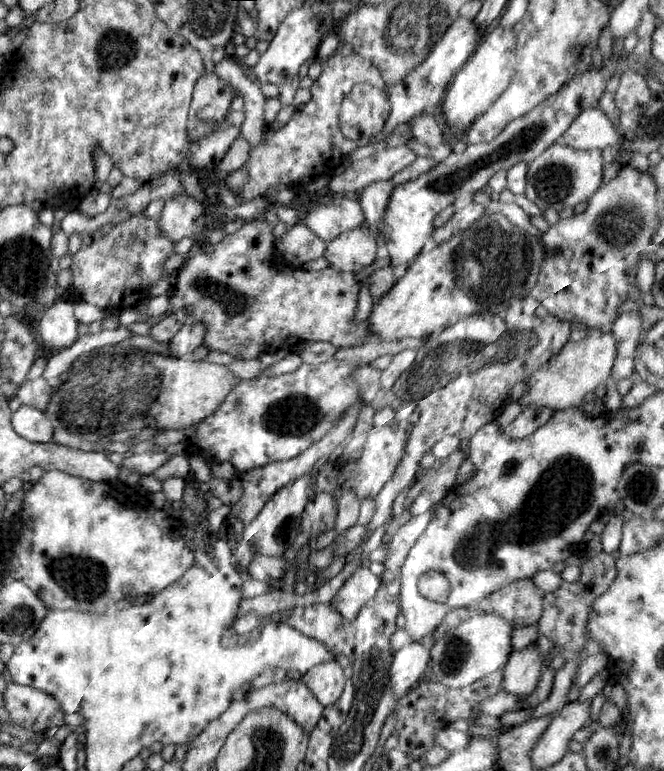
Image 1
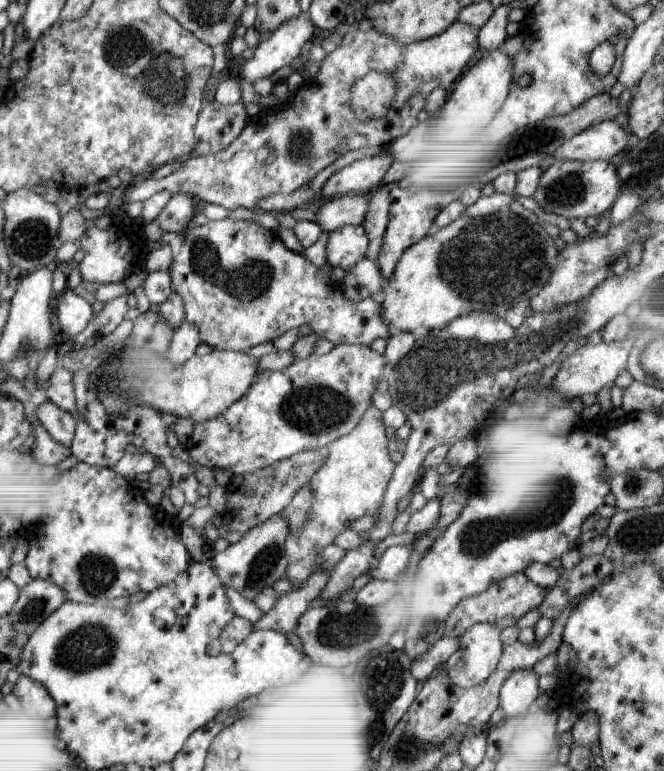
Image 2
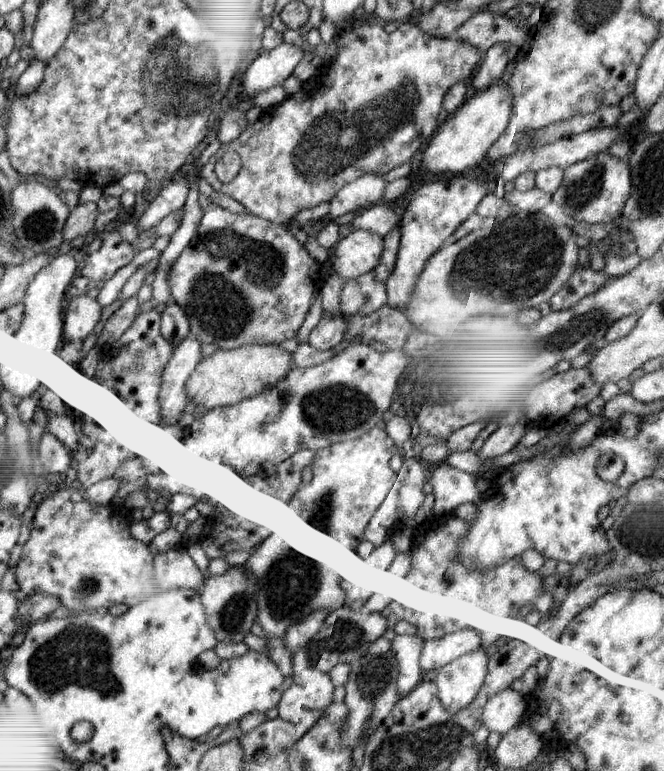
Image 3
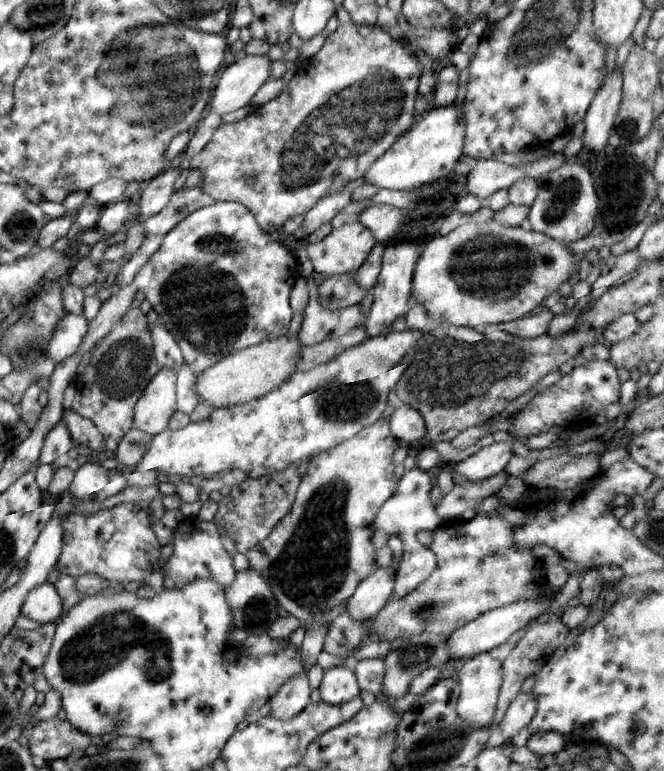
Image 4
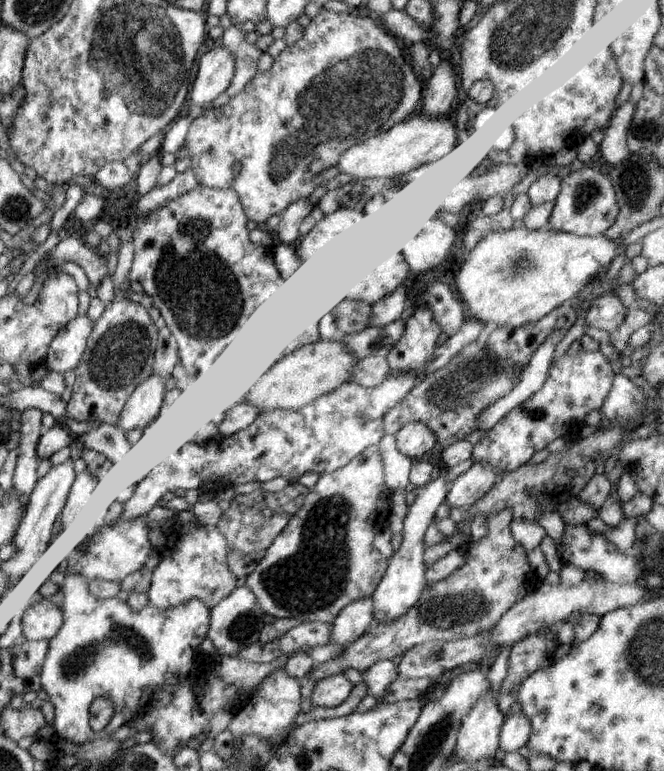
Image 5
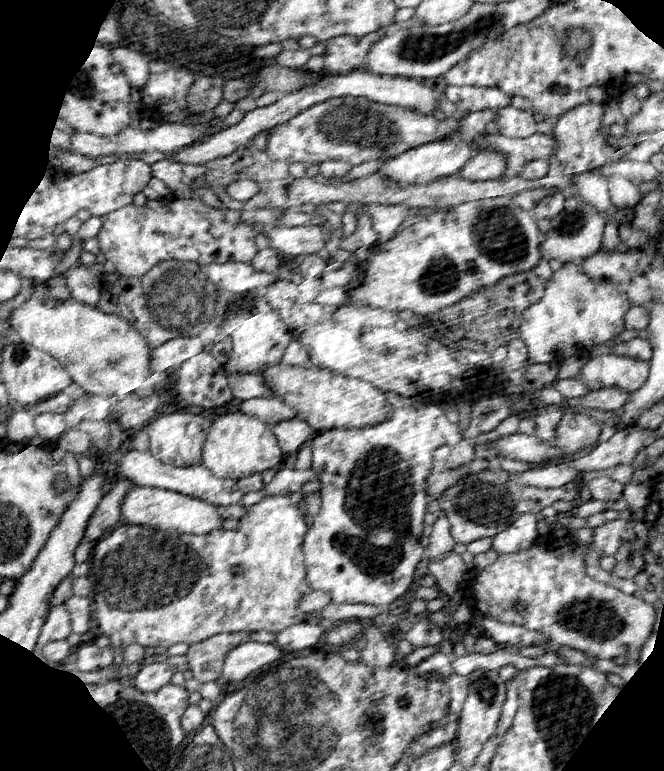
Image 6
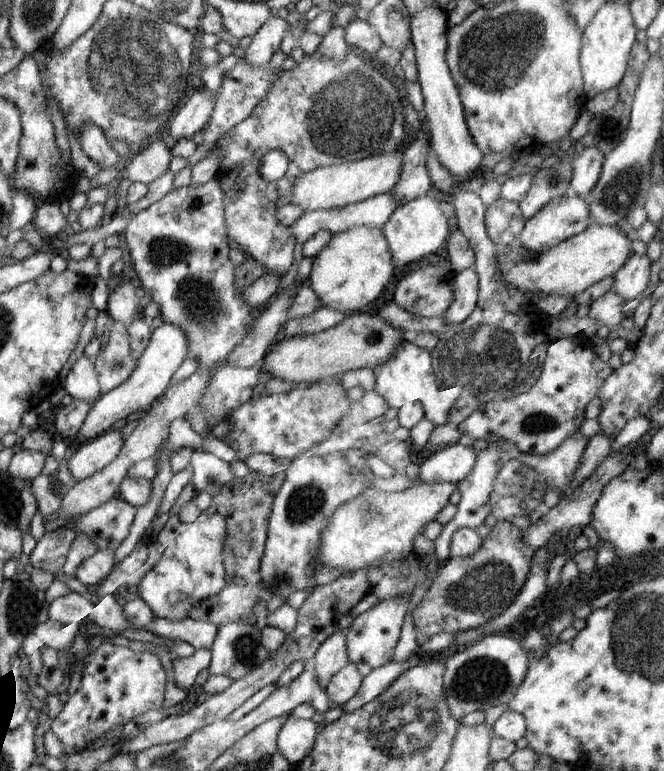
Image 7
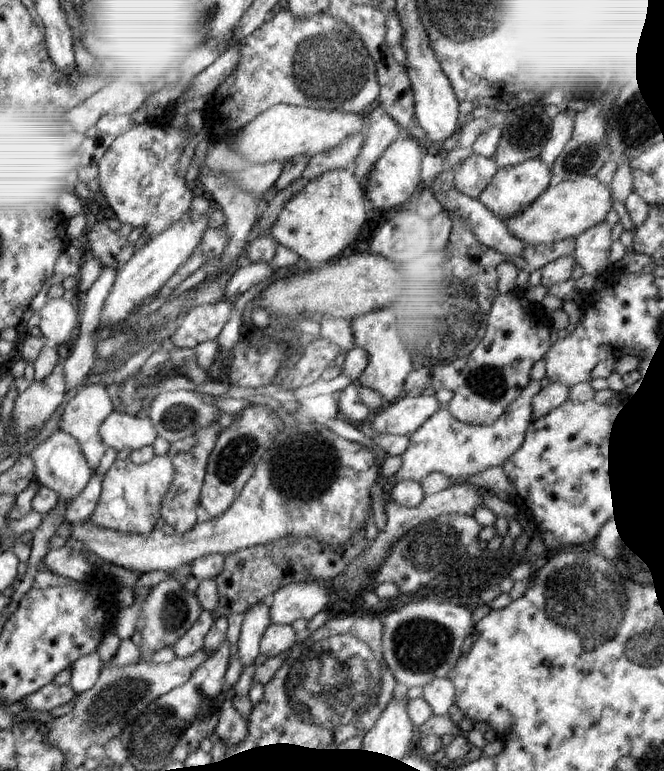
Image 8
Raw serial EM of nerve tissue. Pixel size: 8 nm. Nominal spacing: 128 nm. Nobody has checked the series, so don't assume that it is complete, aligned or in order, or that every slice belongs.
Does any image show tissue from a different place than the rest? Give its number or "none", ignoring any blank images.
none

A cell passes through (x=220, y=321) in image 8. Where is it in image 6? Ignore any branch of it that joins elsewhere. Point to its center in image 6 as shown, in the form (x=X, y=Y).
(x=364, y=545)

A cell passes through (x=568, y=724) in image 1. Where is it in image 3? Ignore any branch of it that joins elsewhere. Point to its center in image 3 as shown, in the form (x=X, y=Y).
(x=518, y=747)

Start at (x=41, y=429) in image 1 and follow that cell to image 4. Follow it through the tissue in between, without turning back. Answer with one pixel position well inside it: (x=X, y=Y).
(x=59, y=442)

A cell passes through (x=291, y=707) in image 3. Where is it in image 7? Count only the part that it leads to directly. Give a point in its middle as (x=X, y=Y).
(x=343, y=686)

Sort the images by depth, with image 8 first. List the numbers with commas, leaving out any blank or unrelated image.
8, 7, 6, 5, 4, 3, 2, 1

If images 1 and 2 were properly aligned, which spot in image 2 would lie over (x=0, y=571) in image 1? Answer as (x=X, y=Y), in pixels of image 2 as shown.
(x=14, y=566)

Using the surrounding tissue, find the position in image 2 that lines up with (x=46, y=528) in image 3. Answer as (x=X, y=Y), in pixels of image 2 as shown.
(x=59, y=514)

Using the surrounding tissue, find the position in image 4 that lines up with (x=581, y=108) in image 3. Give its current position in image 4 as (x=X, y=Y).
(x=545, y=124)

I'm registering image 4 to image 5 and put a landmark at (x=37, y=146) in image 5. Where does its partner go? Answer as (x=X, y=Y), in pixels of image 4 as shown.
(x=33, y=159)

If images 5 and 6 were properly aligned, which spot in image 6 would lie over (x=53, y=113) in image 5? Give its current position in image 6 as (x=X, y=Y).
(x=397, y=727)

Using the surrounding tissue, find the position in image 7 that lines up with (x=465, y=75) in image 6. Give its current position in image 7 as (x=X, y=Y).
(x=414, y=688)

